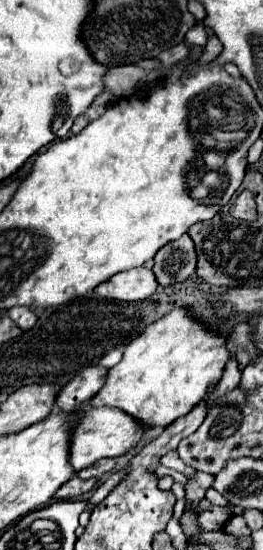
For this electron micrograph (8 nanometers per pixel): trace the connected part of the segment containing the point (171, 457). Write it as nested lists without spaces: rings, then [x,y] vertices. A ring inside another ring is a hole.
[[[176,451],[166,453],[166,455],[160,459],[160,465],[170,467],[170,469],[176,469],[176,471],[180,471],[180,473],[186,475],[186,477],[192,477],[192,475],[194,475],[194,469],[192,469],[192,467],[186,467],[184,463],[178,461],[178,453],[176,453]]]

